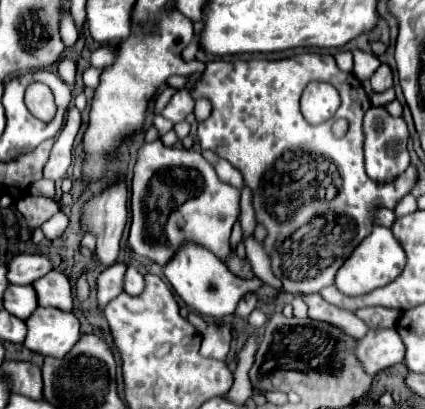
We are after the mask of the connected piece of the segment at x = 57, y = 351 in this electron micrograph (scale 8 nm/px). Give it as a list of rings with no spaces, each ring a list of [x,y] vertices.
[[[36,308],[26,320],[24,346],[42,356],[62,358],[80,340],[80,322],[72,312]]]

